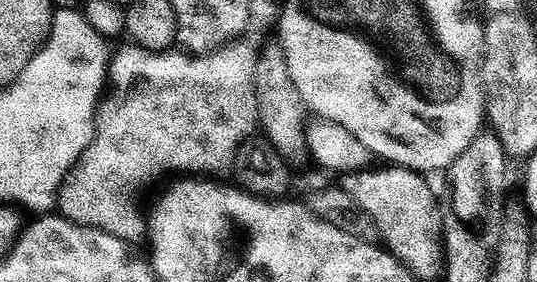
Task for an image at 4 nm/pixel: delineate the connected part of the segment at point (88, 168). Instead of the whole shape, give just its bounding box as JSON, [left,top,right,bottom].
[56,45,259,241]

